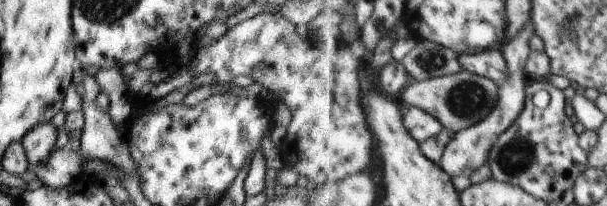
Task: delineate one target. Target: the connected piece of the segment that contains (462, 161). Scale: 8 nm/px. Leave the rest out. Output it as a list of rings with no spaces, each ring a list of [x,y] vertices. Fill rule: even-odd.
[[[531,21],[529,26],[513,42],[509,42],[502,49],[507,61],[508,79],[499,84],[499,103],[482,123],[457,133],[457,136],[449,143],[440,166],[452,177],[466,176],[470,178],[475,171],[489,163],[491,151],[501,138],[501,135],[504,135],[523,114],[528,97],[526,90],[530,81],[526,72],[526,66],[532,53],[531,47],[529,47],[529,39],[533,35],[536,35],[536,30]]]

